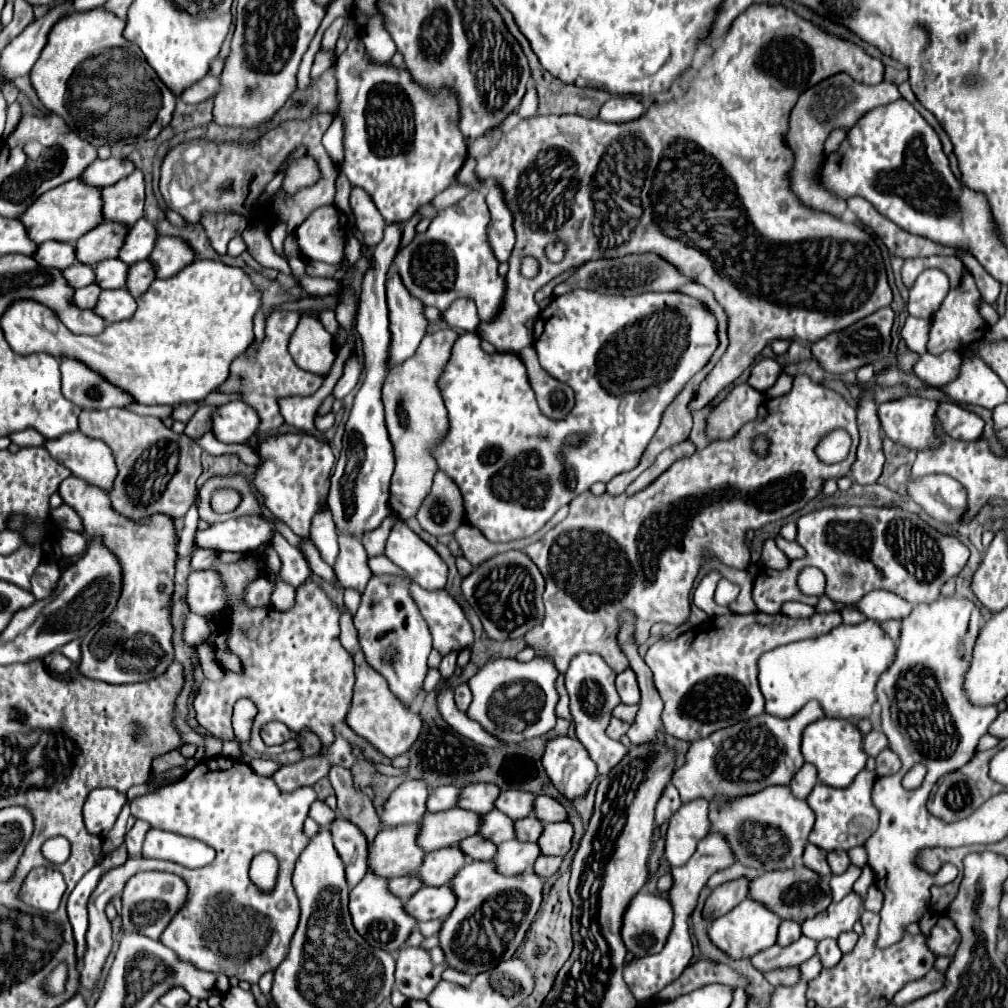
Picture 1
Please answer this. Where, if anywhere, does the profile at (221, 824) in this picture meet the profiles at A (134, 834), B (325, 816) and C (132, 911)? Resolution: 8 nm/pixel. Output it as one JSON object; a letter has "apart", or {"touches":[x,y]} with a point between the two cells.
{"A":{"touches":[145,821]},"B":{"touches":[309,807]},"C":{"touches":[165,872]}}

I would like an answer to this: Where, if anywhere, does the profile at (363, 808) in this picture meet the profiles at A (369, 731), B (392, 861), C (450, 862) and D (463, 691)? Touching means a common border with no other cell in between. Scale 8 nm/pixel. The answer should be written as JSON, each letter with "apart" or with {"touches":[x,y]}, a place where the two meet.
{"A":"apart","B":{"touches":[374,836]},"C":"apart","D":"apart"}

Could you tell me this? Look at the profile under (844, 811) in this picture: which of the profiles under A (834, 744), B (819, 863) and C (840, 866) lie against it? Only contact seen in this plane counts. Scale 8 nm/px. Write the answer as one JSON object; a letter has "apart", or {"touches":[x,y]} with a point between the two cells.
{"A":{"touches":[844,786]},"B":{"touches":[817,846]},"C":{"touches":[837,849]}}

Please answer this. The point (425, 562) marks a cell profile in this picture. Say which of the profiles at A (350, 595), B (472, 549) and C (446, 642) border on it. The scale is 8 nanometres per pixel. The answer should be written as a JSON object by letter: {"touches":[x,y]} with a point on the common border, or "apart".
{"A":"apart","B":"apart","C":{"touches":[426,588]}}

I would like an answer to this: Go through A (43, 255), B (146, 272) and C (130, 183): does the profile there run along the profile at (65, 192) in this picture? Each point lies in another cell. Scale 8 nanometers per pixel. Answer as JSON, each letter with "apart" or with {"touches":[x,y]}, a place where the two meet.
{"A":{"touches":[55,240]},"B":"apart","C":{"touches":[101,204]}}

